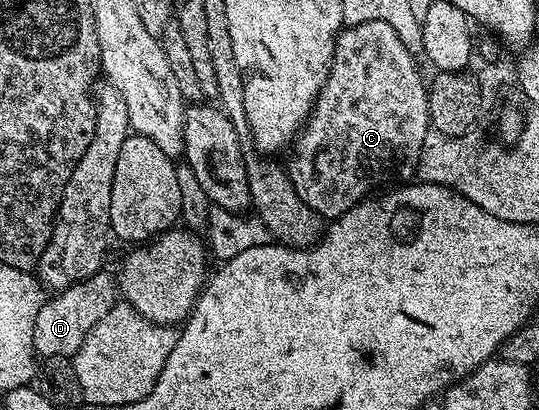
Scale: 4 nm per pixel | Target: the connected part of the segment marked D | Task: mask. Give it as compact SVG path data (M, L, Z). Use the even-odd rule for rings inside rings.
M100 271L85 282L77 282L71 287L60 290L58 295L59 297L50 296L44 300L34 322L32 348L43 359L53 356L68 358L79 351L80 345L88 336L89 329L101 321L101 318L115 306L117 281L113 273L111 275L106 271Z

